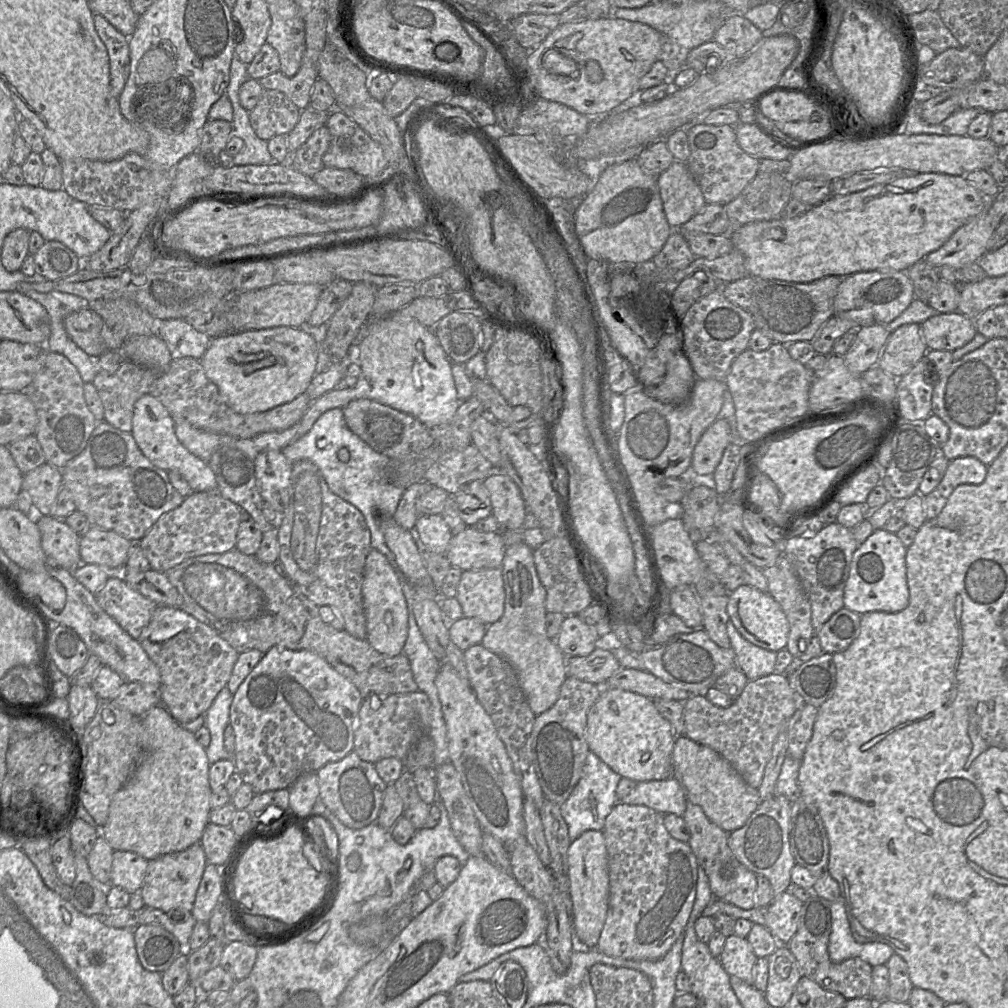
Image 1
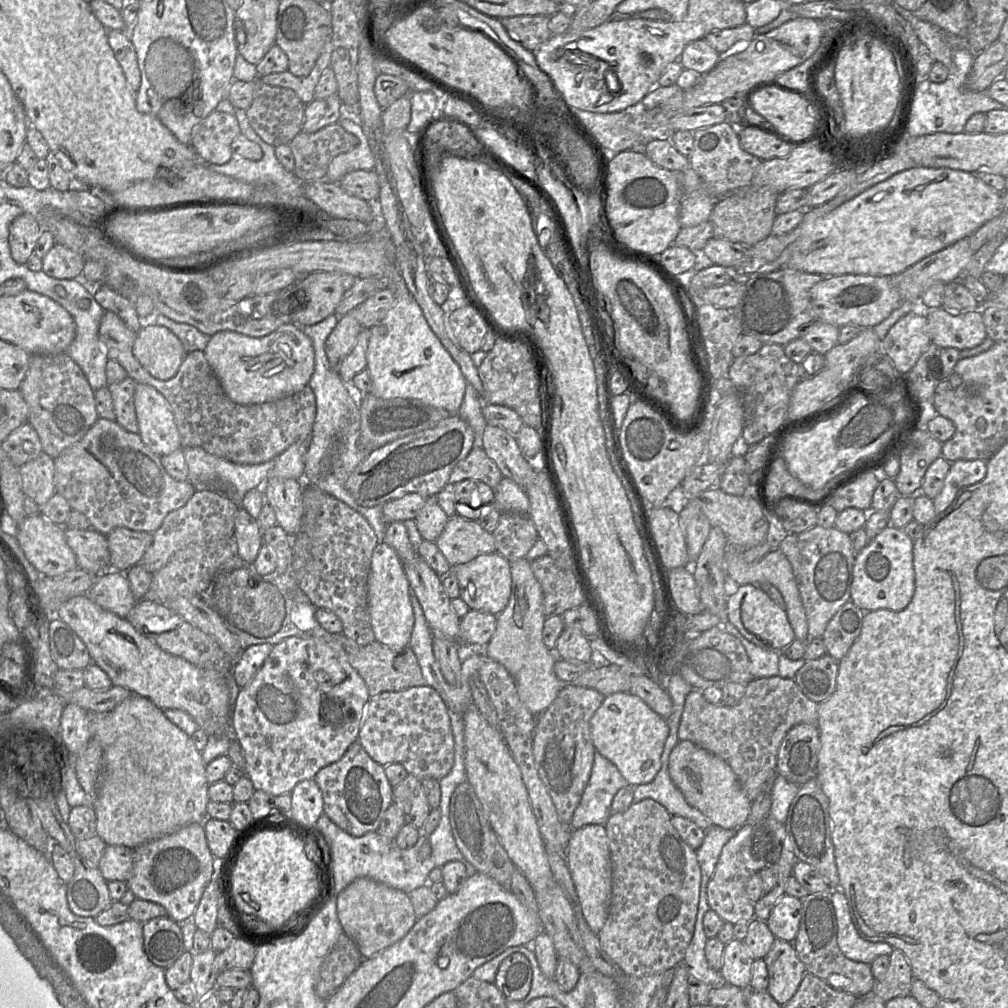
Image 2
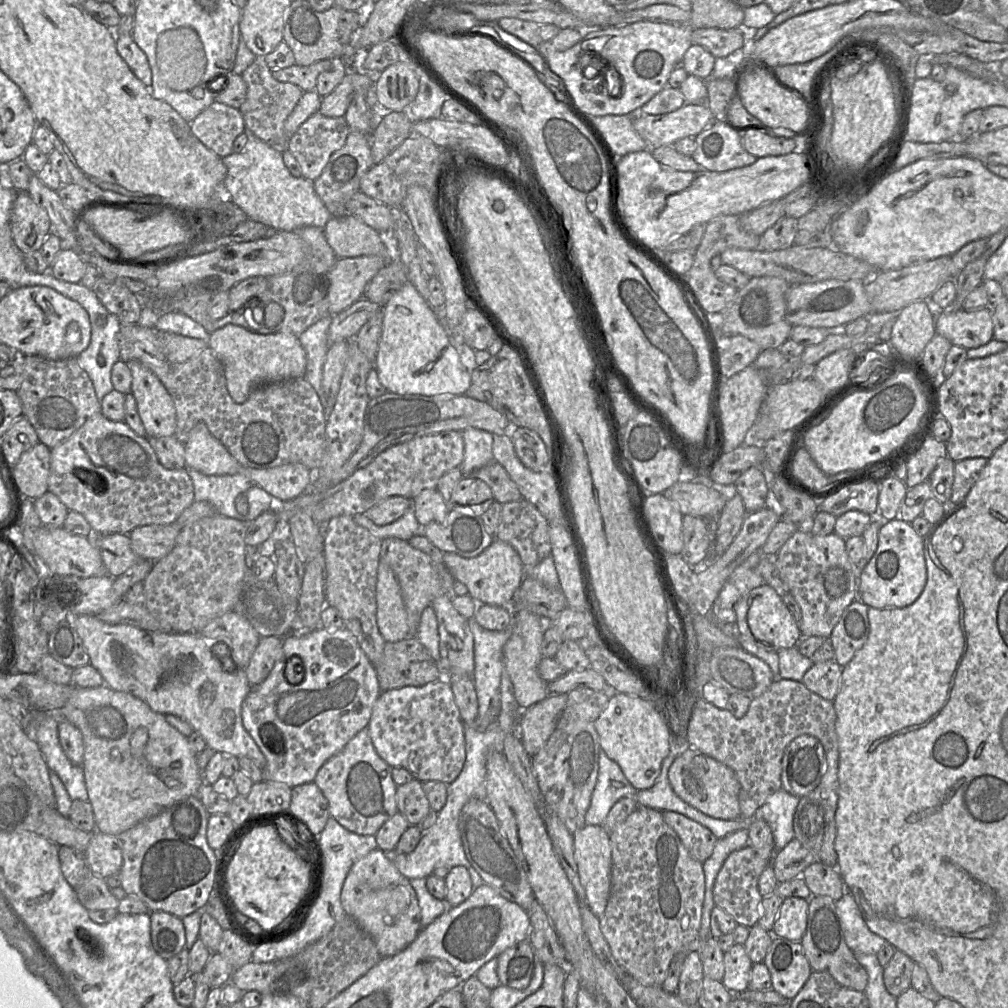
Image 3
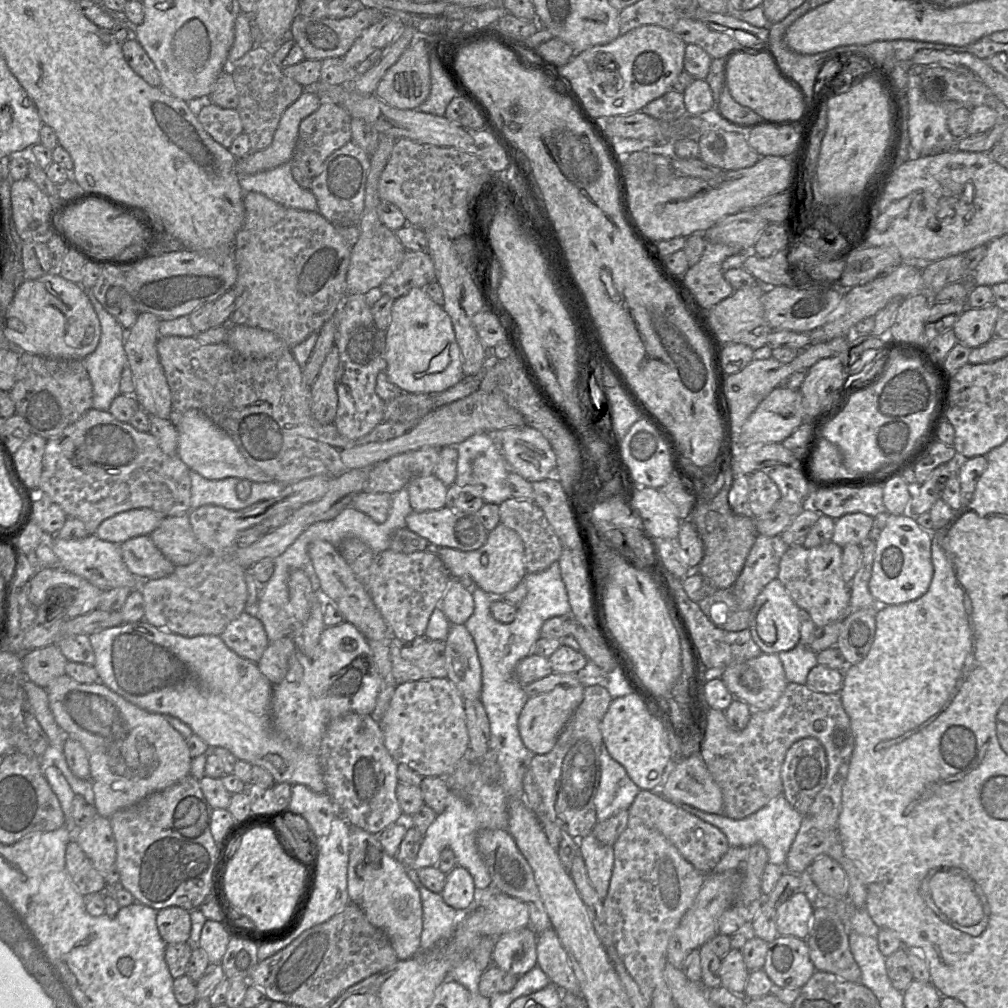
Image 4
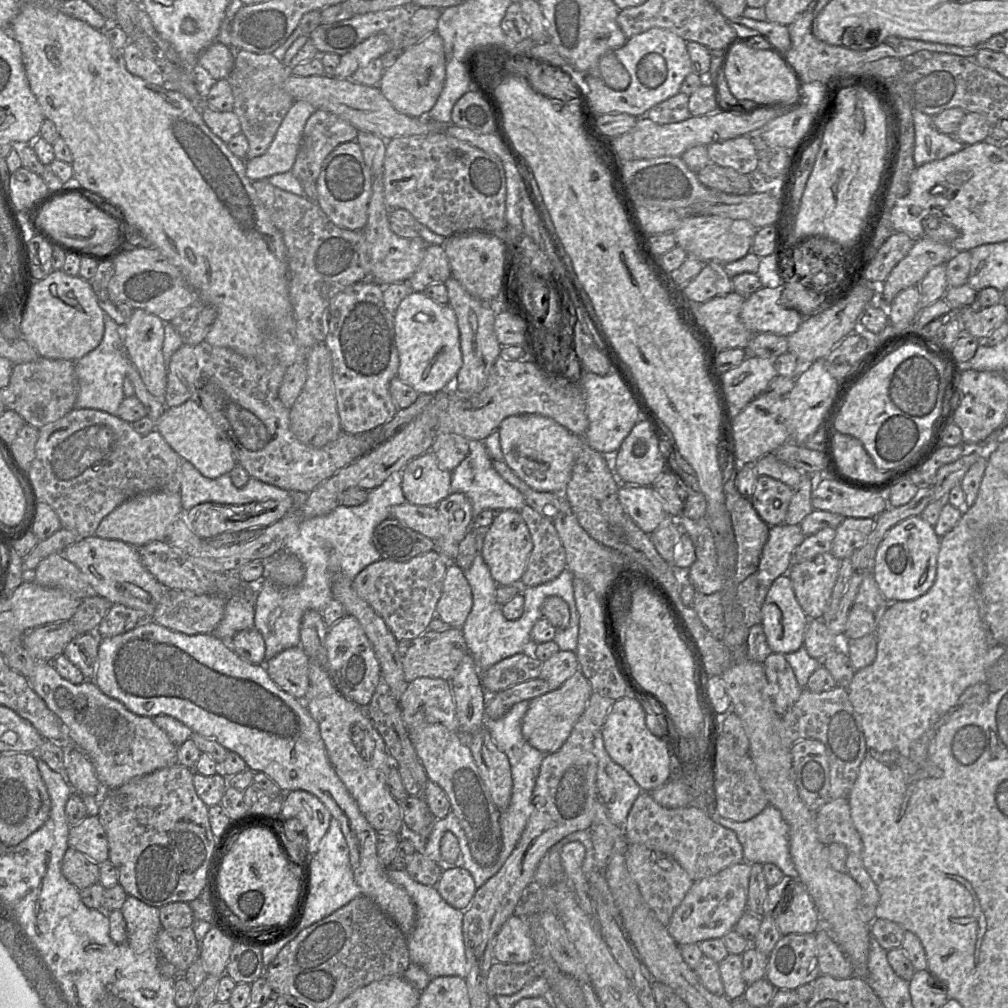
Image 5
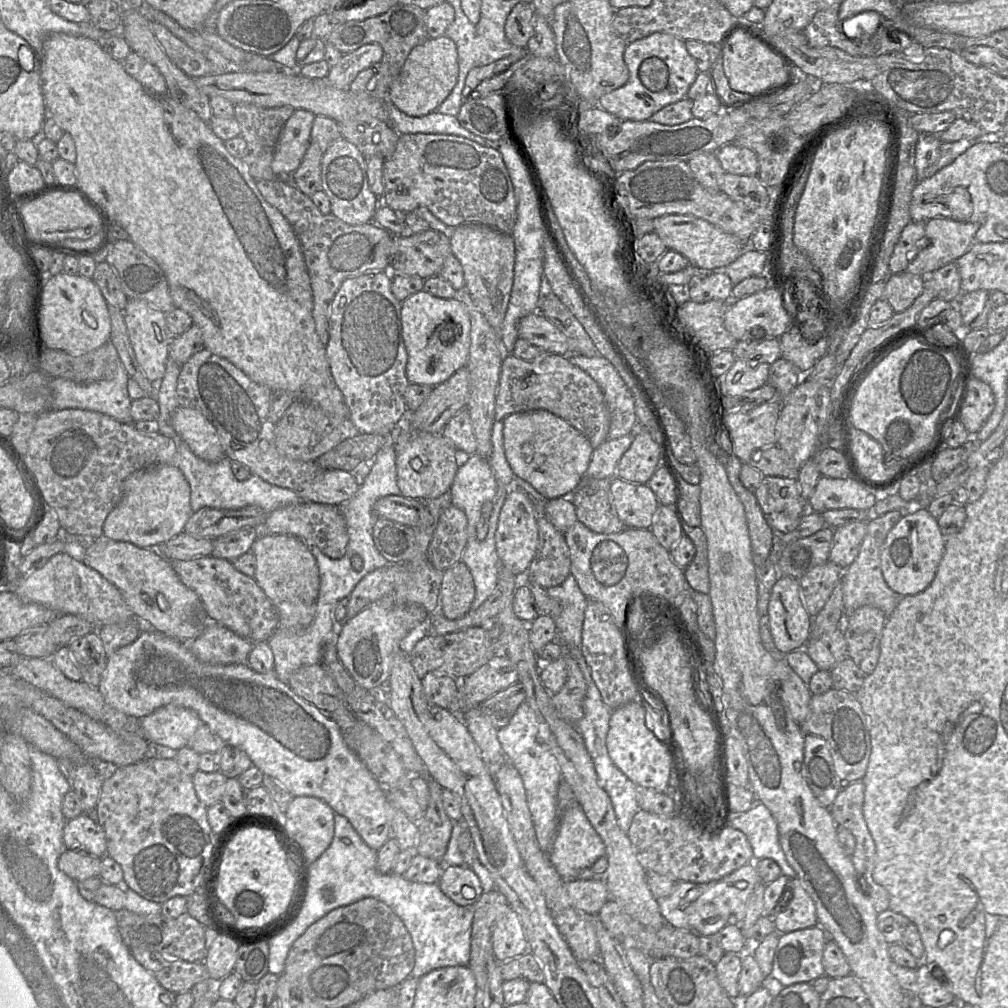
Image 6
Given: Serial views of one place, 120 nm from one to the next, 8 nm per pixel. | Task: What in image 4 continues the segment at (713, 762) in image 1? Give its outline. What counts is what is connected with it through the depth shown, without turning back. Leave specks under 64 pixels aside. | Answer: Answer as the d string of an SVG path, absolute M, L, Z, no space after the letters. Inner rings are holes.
M694 753L680 761L670 772L668 778L660 788L654 788L650 791L657 791L662 797L677 803L687 804L703 812L723 815L723 796L719 786L714 781L700 753Z

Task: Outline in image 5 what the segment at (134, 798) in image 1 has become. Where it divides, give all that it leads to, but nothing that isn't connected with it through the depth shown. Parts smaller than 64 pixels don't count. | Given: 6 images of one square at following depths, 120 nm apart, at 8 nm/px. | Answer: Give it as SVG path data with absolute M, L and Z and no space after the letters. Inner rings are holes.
M38 662L29 677L26 677L38 696L67 727L69 742L79 748L90 759L103 789L115 789L131 780L150 774L177 763L177 746L160 729L152 718L139 716L127 709L121 702L104 694L95 681L73 684L64 679L52 662Z

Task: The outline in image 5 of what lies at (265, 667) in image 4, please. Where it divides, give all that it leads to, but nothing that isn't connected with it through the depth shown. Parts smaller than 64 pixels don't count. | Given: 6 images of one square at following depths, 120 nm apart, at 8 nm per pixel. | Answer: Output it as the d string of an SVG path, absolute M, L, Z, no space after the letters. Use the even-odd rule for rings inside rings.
M299 645L265 662L270 678L293 697L304 700L309 691L309 656Z

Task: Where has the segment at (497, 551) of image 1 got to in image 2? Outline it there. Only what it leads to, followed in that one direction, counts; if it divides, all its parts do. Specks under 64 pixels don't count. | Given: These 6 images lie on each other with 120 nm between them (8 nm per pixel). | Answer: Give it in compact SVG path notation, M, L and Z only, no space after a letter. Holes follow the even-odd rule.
M457 514L448 518L435 543L451 567L496 551L492 533L483 529L476 520Z

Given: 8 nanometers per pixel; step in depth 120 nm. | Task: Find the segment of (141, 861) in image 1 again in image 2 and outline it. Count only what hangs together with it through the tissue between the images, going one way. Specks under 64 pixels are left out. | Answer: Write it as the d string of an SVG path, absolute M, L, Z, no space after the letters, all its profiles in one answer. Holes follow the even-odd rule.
M107 845L99 862L98 870L106 881L127 882L133 871L133 849Z

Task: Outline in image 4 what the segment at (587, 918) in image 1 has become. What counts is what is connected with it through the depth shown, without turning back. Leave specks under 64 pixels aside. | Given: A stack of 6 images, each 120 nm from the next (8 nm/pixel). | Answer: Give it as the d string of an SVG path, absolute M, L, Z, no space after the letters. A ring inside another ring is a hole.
M592 833L578 839L580 855L584 860L588 878L599 897L604 900L612 877L613 847L601 843Z

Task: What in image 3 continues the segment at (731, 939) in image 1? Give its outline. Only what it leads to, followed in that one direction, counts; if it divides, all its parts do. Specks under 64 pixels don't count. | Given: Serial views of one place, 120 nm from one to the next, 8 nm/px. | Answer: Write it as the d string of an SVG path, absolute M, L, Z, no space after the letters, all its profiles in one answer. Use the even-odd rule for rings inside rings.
M735 943L724 953L723 985L734 995L749 989L753 963L743 944Z

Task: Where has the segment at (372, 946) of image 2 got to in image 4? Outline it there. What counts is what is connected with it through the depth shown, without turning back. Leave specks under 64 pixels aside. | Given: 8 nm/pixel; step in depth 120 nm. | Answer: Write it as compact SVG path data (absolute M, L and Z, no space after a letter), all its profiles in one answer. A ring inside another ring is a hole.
M352 825L347 891L350 902L357 904L368 921L387 935L398 960L410 959L421 951L422 901L419 890L407 874L407 868L386 853L378 835Z

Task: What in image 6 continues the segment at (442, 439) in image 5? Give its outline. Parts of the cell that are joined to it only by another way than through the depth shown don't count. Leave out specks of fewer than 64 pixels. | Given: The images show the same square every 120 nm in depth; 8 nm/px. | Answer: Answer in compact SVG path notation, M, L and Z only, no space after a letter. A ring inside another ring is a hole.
M466 408L460 410L446 423L441 434L453 444L457 451L463 451L467 455L476 453L476 439Z

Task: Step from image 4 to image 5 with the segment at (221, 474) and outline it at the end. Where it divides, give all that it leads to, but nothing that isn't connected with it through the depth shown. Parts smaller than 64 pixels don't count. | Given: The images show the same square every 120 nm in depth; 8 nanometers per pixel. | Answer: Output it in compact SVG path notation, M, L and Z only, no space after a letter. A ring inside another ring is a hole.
M187 400L176 407L166 408L156 421L156 430L181 459L191 463L206 478L215 479L230 473L237 465L222 431L212 418L192 400Z

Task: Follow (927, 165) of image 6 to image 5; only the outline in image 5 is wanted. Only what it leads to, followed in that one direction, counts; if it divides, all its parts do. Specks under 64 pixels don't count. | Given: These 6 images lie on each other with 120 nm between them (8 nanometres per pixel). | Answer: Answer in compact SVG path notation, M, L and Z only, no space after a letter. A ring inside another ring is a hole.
M912 109L915 129L914 162L916 167L941 160L962 150L965 145L955 136L938 131L932 116Z

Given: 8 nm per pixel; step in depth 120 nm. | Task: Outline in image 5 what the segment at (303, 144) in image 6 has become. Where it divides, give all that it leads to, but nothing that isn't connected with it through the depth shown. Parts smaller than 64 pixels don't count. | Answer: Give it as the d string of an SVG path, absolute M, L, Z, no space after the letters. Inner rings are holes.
M303 100L293 103L267 151L261 156L245 160L246 176L250 181L267 179L292 170L301 147L305 124L316 110Z

